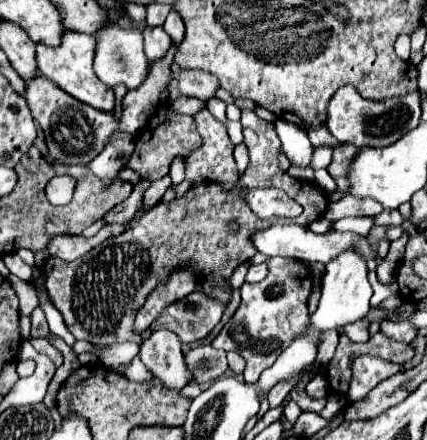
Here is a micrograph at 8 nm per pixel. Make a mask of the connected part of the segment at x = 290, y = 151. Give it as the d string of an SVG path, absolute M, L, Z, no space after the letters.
M275 120L273 124L275 124L275 132L281 140L281 150L289 158L289 162L293 166L307 168L311 162L311 156L313 156L313 148L311 148L307 134L301 128L295 128L293 124L287 124L283 120Z

